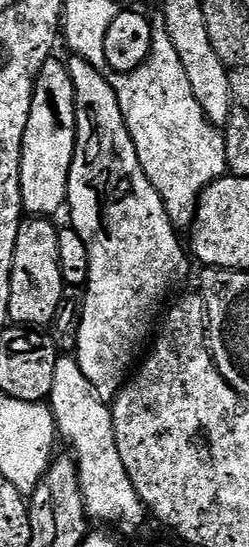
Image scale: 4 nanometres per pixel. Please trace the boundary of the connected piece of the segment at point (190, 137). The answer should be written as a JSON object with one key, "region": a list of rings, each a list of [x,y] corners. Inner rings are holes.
{"region":[[[155,27],[148,59],[117,79],[113,85],[118,91],[120,110],[132,134],[144,174],[148,174],[152,186],[156,186],[175,228],[189,229],[196,219],[198,197],[211,182],[227,175],[225,135],[217,125],[211,124],[196,100],[184,63],[165,27]],[[174,135],[183,136],[182,148],[176,149],[170,157],[161,156],[158,147],[162,140]]]}

